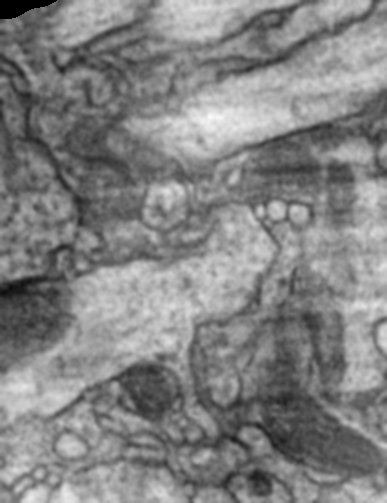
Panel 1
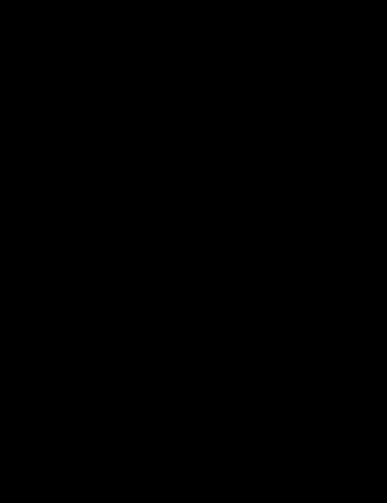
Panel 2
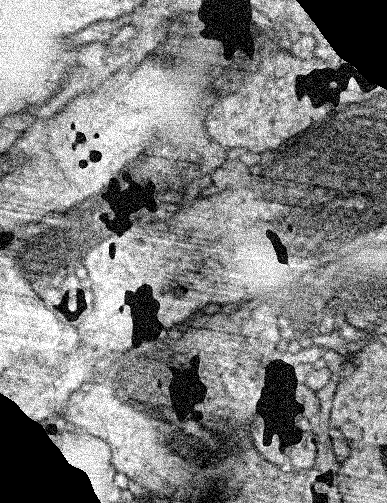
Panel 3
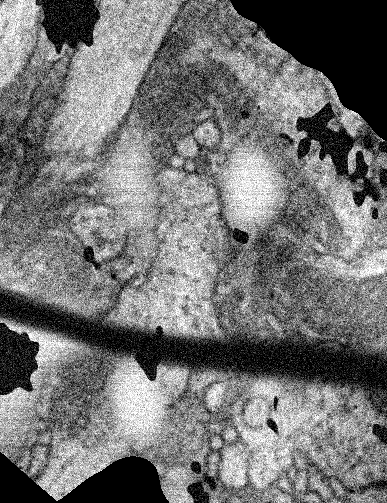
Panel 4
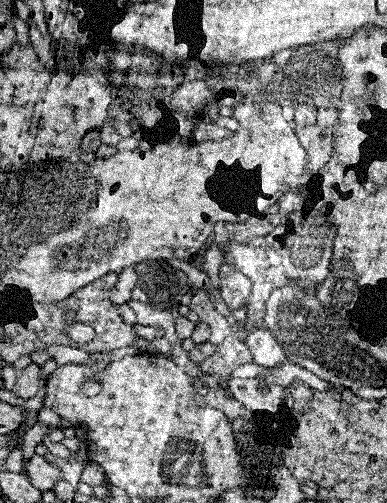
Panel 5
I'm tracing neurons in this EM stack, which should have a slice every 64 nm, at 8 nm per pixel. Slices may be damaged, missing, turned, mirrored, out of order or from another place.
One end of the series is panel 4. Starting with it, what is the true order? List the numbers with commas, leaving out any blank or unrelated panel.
4, 1, 5, 3

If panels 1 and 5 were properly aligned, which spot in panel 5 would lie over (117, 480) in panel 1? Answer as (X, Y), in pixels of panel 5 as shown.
(120, 367)

